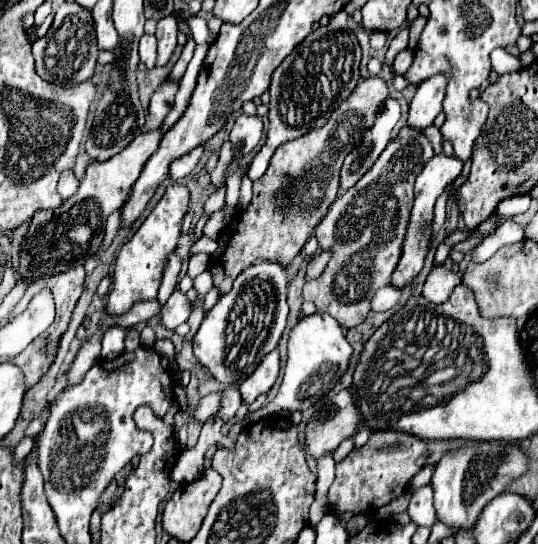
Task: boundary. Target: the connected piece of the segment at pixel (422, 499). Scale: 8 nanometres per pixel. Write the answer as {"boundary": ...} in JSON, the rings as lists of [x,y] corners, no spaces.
{"boundary":[[[422,486],[414,492],[414,496],[410,500],[410,506],[408,506],[408,514],[410,514],[412,522],[416,522],[418,526],[430,528],[436,522],[436,510],[434,510],[430,486]]]}

